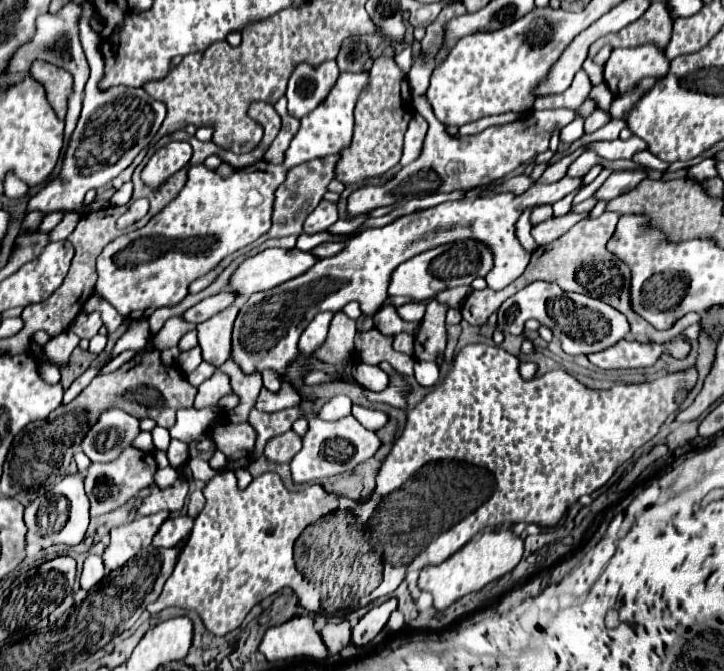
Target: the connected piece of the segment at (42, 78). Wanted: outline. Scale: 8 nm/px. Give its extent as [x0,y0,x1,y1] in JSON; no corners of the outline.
[32,63,72,119]

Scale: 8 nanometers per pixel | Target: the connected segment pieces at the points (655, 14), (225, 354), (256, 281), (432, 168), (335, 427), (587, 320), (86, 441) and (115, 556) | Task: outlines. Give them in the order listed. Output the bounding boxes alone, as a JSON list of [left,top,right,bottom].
[[588,1,672,57],[198,305,238,365],[228,249,318,299],[348,95,578,219],[290,415,382,485],[498,281,630,355],[82,407,140,461],[104,511,168,571]]

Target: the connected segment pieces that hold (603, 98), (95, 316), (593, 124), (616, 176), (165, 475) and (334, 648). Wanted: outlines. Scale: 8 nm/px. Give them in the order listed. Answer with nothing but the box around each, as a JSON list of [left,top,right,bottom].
[[588,82,614,110],[70,311,102,339],[584,111,610,133],[596,169,646,201],[154,467,178,489],[322,619,352,653]]

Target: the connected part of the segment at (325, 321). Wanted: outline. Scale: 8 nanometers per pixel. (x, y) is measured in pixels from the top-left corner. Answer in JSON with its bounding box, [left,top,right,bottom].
[298,312,334,355]

